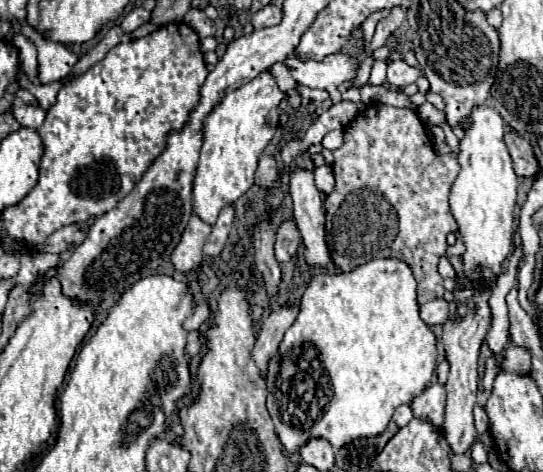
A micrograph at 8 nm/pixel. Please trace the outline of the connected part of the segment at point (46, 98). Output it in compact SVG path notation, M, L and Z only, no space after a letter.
M24 73L20 76L19 82L23 88L29 90L38 99L42 109L50 109L56 103L56 95L58 95L58 91L62 87L60 81L50 83L50 85L34 86Z

